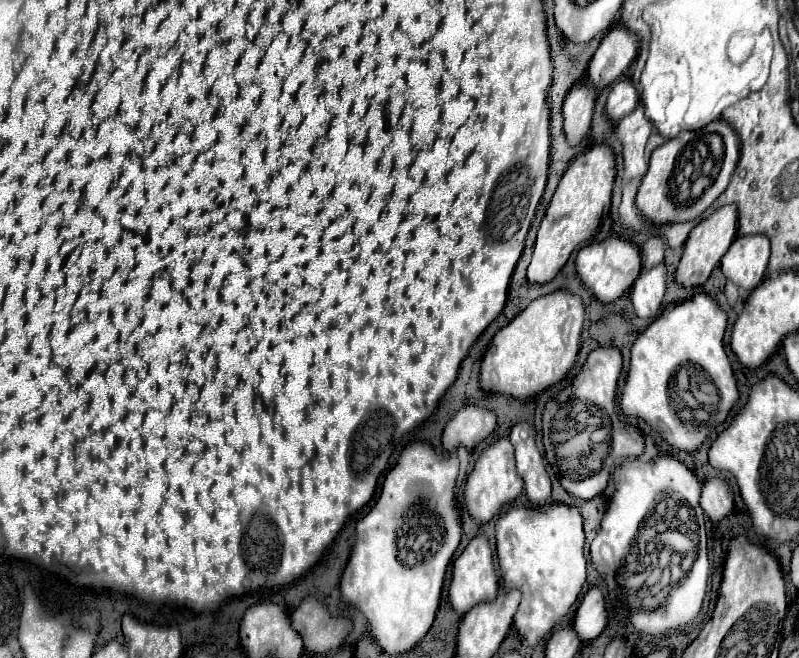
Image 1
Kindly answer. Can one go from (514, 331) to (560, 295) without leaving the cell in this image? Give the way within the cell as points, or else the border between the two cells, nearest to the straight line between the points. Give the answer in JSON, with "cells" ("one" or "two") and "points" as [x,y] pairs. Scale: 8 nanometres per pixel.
{"cells":"one","points":[[542,324]]}

